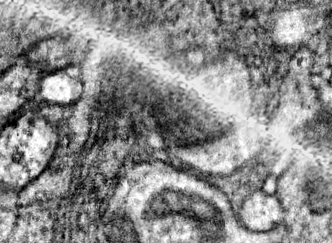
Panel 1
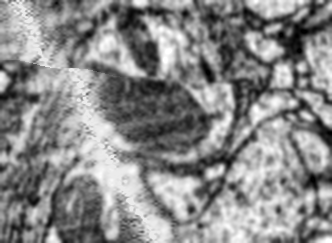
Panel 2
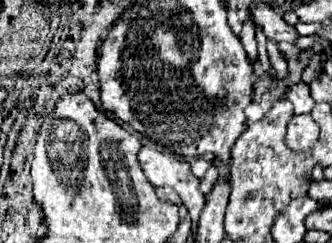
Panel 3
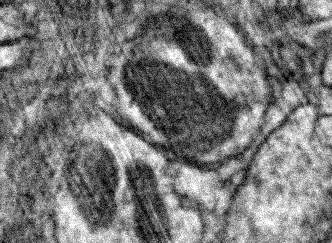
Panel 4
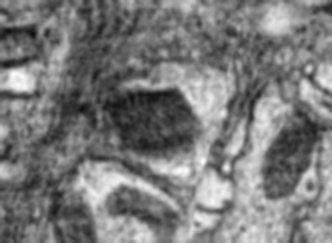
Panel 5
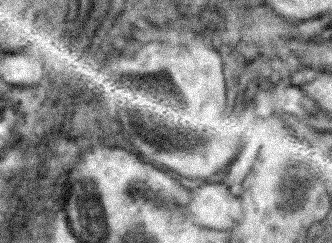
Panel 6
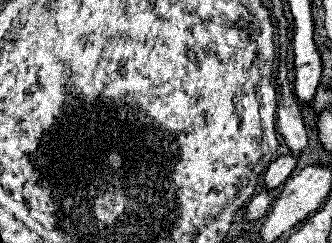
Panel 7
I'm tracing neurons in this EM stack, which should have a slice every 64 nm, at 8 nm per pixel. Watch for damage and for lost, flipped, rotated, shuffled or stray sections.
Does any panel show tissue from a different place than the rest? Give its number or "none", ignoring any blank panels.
7

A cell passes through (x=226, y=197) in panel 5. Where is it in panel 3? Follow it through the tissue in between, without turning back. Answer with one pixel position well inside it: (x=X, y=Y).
(x=160, y=169)

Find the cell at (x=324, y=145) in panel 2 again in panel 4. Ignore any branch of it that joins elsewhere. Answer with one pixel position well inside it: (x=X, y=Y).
(x=331, y=131)

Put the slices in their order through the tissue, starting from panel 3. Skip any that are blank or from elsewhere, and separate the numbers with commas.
3, 4, 2, 6, 5, 1

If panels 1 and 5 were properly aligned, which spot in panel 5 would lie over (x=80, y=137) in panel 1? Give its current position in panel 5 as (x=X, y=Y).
(x=41, y=129)

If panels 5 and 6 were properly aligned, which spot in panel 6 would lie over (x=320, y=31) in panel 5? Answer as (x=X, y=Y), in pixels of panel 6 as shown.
(x=308, y=41)

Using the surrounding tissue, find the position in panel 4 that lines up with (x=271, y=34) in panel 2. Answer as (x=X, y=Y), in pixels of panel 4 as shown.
(x=326, y=28)

